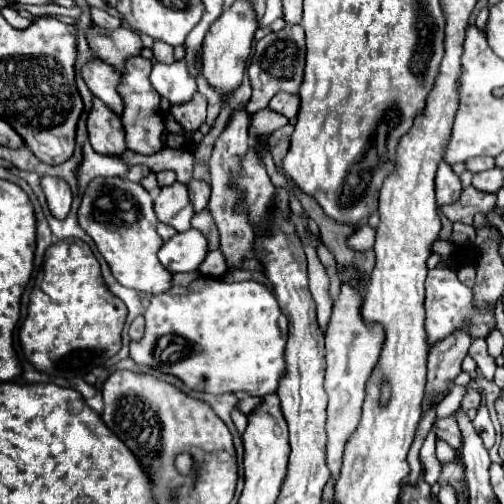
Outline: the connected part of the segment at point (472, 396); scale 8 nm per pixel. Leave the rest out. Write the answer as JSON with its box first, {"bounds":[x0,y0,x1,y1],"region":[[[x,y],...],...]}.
{"bounds":[463,386,481,410],"region":[[[467,386],[467,394],[465,394],[465,398],[463,398],[463,408],[465,410],[477,410],[479,406],[481,406],[481,394],[475,390],[475,388],[469,388]]]}

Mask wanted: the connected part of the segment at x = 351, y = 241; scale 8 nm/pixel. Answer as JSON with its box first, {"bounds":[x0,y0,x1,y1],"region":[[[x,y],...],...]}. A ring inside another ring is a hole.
{"bounds":[347,224,375,250],"region":[[[363,224],[355,230],[355,234],[347,238],[347,246],[351,246],[351,250],[369,250],[373,248],[373,240],[375,240],[375,230],[369,224]]]}

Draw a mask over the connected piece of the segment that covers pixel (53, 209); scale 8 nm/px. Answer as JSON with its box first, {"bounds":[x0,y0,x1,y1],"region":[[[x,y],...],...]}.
{"bounds":[41,176,71,220],"region":[[[41,176],[41,188],[47,198],[49,212],[63,220],[69,214],[71,208],[71,188],[65,180],[55,178],[55,176]]]}

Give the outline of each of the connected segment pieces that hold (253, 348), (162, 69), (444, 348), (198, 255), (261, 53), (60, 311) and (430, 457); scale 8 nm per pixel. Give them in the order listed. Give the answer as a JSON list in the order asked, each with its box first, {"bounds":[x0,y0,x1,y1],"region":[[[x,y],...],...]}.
[{"bounds":[129,276,287,396],"region":[[[199,276],[199,278],[195,278],[195,282],[187,290],[175,286],[171,290],[167,290],[167,292],[157,294],[157,296],[151,298],[151,302],[149,302],[149,306],[145,310],[145,338],[141,338],[137,342],[131,340],[131,344],[129,344],[129,356],[139,366],[145,364],[145,366],[151,366],[155,370],[161,370],[163,374],[177,376],[189,390],[209,392],[209,394],[227,394],[227,392],[229,394],[237,394],[237,392],[247,392],[249,386],[259,386],[257,392],[249,392],[249,394],[253,394],[253,396],[267,396],[267,394],[277,392],[279,378],[283,378],[283,372],[285,372],[285,358],[283,358],[285,342],[287,342],[287,318],[281,312],[281,308],[277,304],[277,298],[267,290],[267,286],[263,286],[259,282],[235,282],[235,284],[227,284],[227,282],[219,280],[219,278]]]},{"bounds":[149,58,197,104],"region":[[[185,58],[169,66],[155,62],[149,82],[161,96],[167,96],[171,104],[179,104],[197,92],[195,78],[189,74]]]},{"bounds":[423,330,475,406],"region":[[[455,330],[453,334],[431,346],[423,406],[427,406],[439,392],[451,388],[451,380],[461,372],[463,358],[467,356],[467,350],[473,340],[475,338],[469,330]]]},{"bounds":[159,230,207,272],"region":[[[187,230],[175,234],[159,250],[159,262],[171,272],[195,272],[207,256],[207,240],[199,230]]]},{"bounds":[247,26,305,114],"region":[[[285,26],[279,32],[271,32],[265,38],[261,38],[255,44],[255,52],[251,58],[251,64],[247,68],[253,96],[247,102],[247,112],[255,114],[257,110],[263,110],[269,100],[277,92],[291,92],[297,94],[303,78],[303,66],[305,66],[305,32],[303,26]]]},{"bounds":[19,238,127,378],"region":[[[77,238],[59,240],[47,248],[41,276],[39,272],[35,276],[27,318],[19,328],[19,344],[35,370],[51,378],[83,378],[119,352],[125,318],[127,308],[107,290],[89,244]]]},{"bounds":[420,429,441,484],"region":[[[433,429],[428,433],[423,446],[420,450],[420,461],[425,469],[425,478],[428,483],[433,484],[433,481],[438,478],[441,472],[441,464],[436,458],[436,437]]]}]

